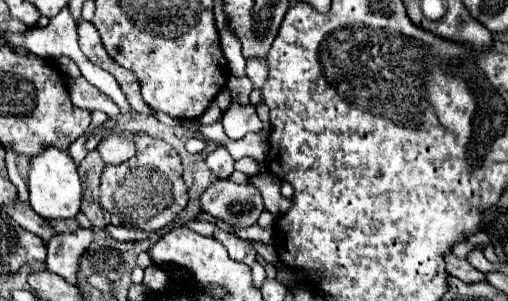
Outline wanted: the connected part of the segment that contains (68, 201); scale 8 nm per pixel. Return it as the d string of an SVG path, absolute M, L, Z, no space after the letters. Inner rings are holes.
M46 148L42 154L34 156L30 160L28 190L30 190L32 210L36 214L40 214L42 218L46 218L46 220L76 218L76 214L80 212L82 184L80 184L78 172L76 172L76 164L68 156L68 152L62 152L58 148Z

